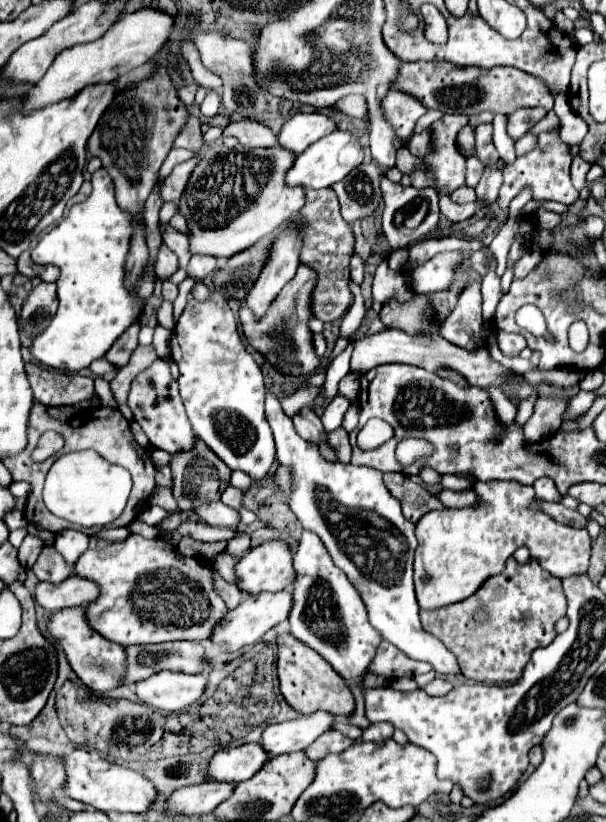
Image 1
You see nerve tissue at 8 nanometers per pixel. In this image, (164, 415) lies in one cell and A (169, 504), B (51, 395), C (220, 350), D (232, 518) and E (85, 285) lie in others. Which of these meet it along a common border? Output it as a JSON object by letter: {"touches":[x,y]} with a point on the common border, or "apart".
{"A":"apart","B":"apart","C":{"touches":[185,409]},"D":"apart","E":"apart"}

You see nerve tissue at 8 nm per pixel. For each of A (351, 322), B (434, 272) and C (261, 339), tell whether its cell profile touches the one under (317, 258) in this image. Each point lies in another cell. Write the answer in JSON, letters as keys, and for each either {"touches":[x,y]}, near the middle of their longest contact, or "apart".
{"A":{"touches":[349,308]},"B":"apart","C":{"touches":[314,287]}}

